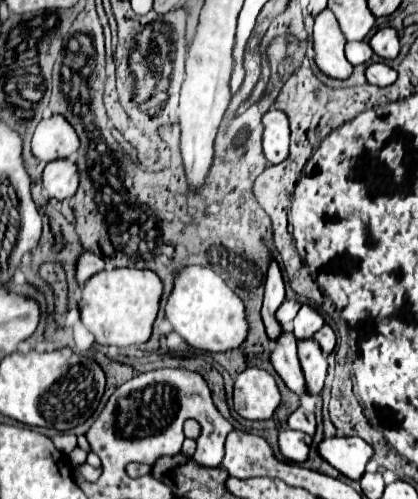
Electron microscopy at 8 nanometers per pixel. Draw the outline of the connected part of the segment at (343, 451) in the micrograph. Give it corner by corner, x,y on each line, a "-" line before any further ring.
326,438
318,446
320,456
350,480
360,480
374,450
362,438

